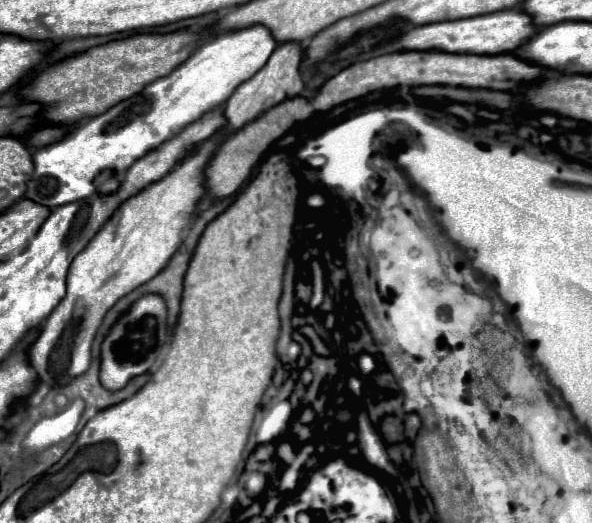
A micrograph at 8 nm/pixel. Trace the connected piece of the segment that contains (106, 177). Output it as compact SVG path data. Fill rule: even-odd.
M104 171L104 173L100 173L100 175L96 177L94 187L96 187L96 193L104 197L104 195L116 193L118 187L120 187L120 181L118 181L118 177L116 177L114 171Z

